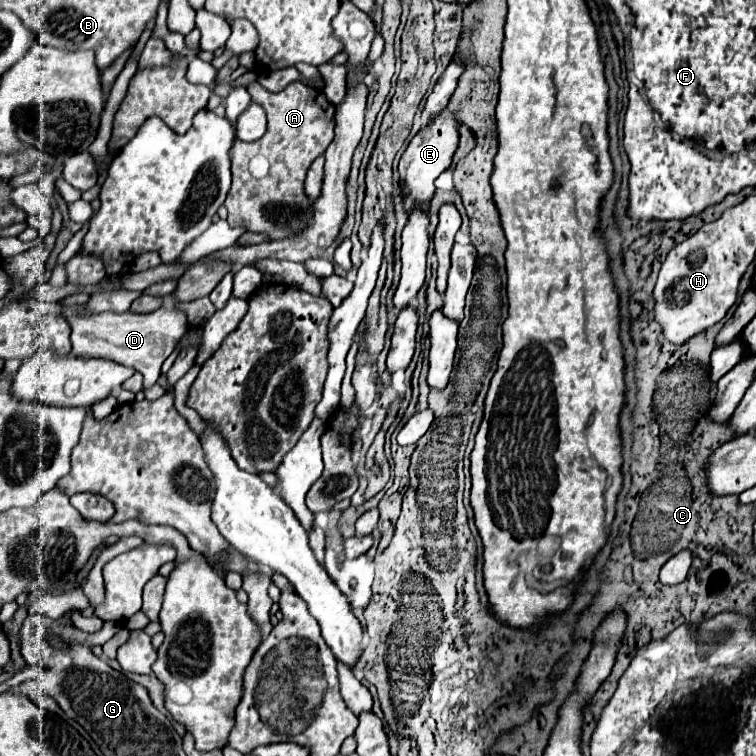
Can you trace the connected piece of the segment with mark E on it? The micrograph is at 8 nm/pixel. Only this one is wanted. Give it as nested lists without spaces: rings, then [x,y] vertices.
[[[442,110],[432,118],[430,124],[426,124],[408,144],[400,158],[400,174],[402,174],[402,192],[404,192],[404,204],[408,208],[414,208],[416,204],[428,204],[434,196],[434,180],[450,166],[452,156],[458,148],[458,118],[450,110]]]

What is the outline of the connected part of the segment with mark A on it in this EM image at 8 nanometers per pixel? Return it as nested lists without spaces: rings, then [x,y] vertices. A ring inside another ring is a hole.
[[[258,82],[248,84],[252,102],[260,104],[268,116],[266,134],[254,144],[236,140],[230,152],[232,160],[232,188],[224,206],[228,208],[228,224],[244,224],[250,232],[268,234],[272,240],[282,240],[310,222],[312,202],[304,194],[304,178],[310,164],[326,152],[334,138],[334,106],[326,100],[322,90],[310,88],[302,82],[292,82],[282,92],[268,92]],[[264,154],[270,162],[270,172],[264,178],[254,178],[248,170],[252,156]]]

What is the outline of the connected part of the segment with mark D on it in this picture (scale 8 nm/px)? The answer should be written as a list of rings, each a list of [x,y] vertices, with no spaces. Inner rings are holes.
[[[62,304],[62,312],[72,326],[71,354],[114,360],[114,362],[130,366],[142,374],[143,389],[135,395],[135,401],[145,399],[144,390],[150,388],[158,380],[162,362],[174,352],[182,334],[188,332],[186,312],[178,310],[170,304],[166,304],[154,312],[148,312],[148,314],[134,314],[134,312],[92,314],[92,312],[86,312],[82,304],[74,304],[74,306]]]

